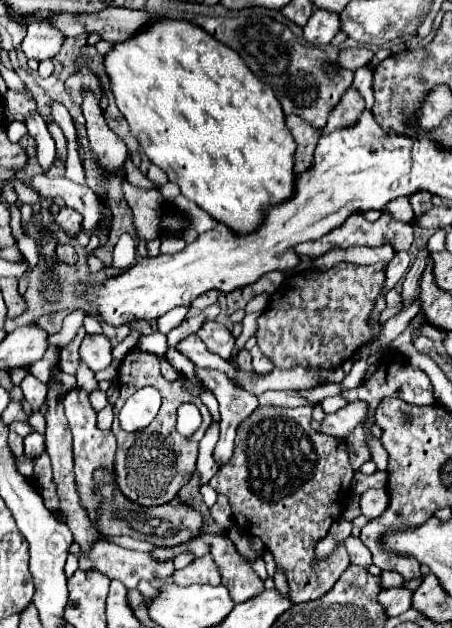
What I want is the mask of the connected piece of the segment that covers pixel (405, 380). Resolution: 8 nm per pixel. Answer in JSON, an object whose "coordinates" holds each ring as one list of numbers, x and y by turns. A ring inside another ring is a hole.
{"coordinates":[[391,353,385,361,381,361,377,365,377,371,365,383,361,383,357,389,343,391,343,397,347,397,347,401,357,401,357,399,367,401,369,403,369,417,373,415,377,403,383,397,399,397,399,399,409,401,413,405,433,405,435,403,433,387,431,387,431,381,429,381,427,373,417,369,417,367,413,367,401,353]]}

